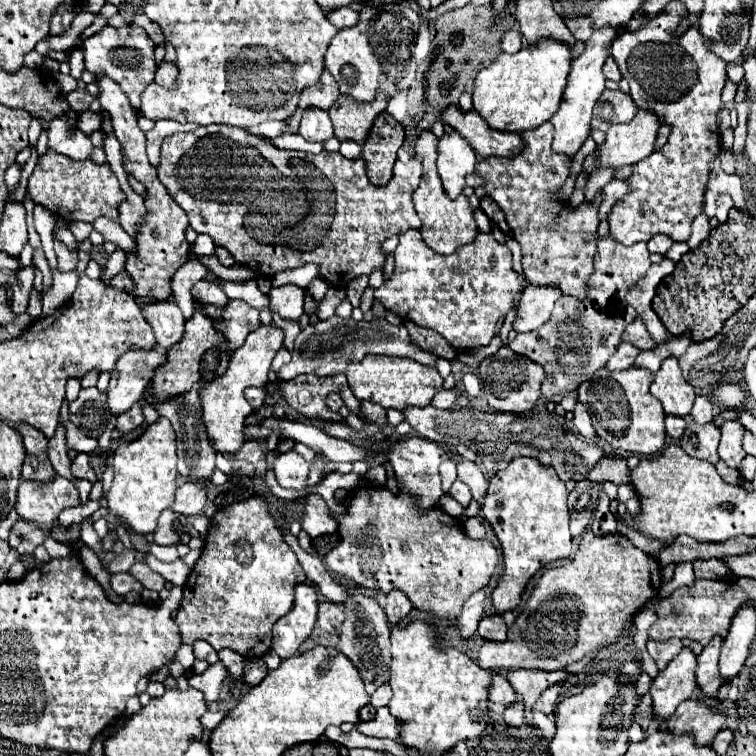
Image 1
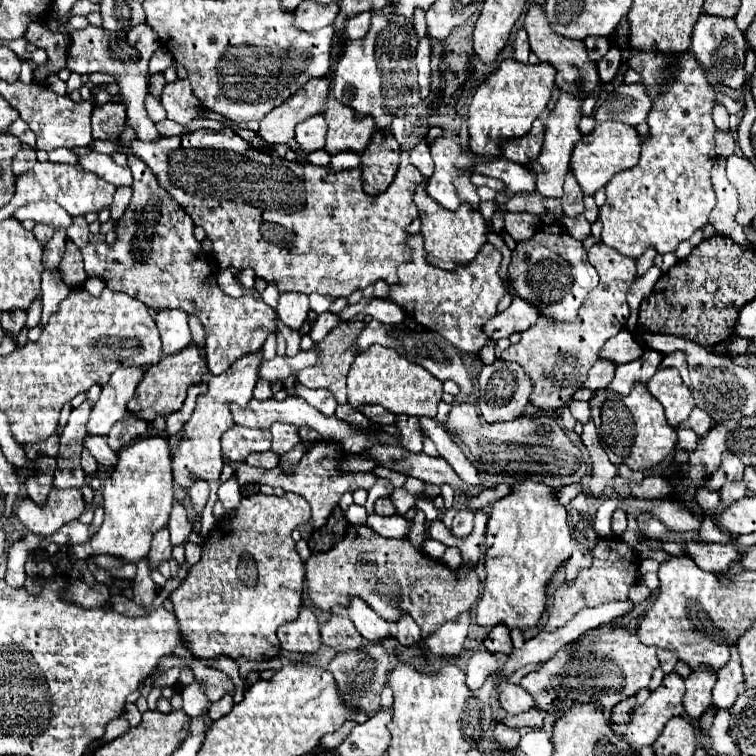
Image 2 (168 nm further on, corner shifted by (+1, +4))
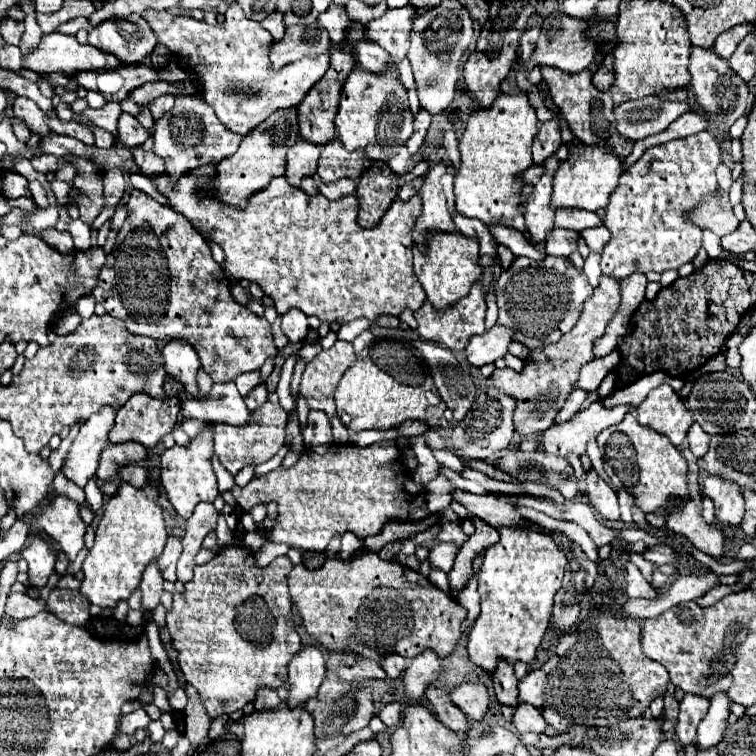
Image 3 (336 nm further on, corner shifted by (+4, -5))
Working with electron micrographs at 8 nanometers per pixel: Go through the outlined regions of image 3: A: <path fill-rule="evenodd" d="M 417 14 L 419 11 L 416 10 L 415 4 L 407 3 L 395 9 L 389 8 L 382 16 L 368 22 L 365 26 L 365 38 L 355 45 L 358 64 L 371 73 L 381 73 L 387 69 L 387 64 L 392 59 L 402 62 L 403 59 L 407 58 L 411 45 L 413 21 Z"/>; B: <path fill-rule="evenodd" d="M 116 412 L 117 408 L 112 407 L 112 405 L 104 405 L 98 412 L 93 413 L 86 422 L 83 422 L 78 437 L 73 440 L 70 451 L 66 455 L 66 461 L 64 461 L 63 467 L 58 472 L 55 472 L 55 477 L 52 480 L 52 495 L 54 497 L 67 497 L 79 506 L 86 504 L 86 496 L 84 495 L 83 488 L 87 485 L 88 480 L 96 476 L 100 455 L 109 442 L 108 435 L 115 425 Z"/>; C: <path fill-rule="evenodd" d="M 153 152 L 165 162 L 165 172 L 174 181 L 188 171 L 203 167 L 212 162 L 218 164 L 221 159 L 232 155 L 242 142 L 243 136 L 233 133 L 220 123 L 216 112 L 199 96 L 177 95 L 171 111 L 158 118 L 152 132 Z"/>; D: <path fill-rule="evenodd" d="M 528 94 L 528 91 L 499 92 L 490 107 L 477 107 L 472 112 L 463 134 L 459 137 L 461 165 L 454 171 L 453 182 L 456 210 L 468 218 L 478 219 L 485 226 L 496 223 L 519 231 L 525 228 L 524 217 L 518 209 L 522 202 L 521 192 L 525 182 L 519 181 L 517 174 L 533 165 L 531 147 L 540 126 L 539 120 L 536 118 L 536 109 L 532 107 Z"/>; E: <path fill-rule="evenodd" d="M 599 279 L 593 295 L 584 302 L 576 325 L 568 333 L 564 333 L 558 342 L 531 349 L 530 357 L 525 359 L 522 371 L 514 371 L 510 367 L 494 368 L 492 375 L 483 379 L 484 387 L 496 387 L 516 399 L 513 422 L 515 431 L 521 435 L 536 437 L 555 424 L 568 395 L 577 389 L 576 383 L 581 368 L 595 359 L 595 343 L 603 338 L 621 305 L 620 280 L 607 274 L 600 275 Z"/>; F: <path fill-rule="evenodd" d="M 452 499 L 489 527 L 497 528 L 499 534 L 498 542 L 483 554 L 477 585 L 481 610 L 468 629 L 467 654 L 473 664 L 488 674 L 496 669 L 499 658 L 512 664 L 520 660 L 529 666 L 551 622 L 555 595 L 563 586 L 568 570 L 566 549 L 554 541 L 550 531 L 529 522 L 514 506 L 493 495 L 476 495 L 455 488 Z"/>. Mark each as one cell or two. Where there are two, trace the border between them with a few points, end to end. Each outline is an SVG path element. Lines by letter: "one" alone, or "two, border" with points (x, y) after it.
A: two, border (365, 38), (377, 42), (392, 58)
B: two, border (61, 470), (66, 477), (82, 488)
C: one
D: one
E: one
F: two, border (528, 523), (512, 525), (496, 527)

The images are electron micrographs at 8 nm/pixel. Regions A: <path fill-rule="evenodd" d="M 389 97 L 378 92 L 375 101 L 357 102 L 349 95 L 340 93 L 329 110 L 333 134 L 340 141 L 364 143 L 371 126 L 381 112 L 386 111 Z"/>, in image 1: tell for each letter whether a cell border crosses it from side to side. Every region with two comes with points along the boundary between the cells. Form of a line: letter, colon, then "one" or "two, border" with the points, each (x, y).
A: one

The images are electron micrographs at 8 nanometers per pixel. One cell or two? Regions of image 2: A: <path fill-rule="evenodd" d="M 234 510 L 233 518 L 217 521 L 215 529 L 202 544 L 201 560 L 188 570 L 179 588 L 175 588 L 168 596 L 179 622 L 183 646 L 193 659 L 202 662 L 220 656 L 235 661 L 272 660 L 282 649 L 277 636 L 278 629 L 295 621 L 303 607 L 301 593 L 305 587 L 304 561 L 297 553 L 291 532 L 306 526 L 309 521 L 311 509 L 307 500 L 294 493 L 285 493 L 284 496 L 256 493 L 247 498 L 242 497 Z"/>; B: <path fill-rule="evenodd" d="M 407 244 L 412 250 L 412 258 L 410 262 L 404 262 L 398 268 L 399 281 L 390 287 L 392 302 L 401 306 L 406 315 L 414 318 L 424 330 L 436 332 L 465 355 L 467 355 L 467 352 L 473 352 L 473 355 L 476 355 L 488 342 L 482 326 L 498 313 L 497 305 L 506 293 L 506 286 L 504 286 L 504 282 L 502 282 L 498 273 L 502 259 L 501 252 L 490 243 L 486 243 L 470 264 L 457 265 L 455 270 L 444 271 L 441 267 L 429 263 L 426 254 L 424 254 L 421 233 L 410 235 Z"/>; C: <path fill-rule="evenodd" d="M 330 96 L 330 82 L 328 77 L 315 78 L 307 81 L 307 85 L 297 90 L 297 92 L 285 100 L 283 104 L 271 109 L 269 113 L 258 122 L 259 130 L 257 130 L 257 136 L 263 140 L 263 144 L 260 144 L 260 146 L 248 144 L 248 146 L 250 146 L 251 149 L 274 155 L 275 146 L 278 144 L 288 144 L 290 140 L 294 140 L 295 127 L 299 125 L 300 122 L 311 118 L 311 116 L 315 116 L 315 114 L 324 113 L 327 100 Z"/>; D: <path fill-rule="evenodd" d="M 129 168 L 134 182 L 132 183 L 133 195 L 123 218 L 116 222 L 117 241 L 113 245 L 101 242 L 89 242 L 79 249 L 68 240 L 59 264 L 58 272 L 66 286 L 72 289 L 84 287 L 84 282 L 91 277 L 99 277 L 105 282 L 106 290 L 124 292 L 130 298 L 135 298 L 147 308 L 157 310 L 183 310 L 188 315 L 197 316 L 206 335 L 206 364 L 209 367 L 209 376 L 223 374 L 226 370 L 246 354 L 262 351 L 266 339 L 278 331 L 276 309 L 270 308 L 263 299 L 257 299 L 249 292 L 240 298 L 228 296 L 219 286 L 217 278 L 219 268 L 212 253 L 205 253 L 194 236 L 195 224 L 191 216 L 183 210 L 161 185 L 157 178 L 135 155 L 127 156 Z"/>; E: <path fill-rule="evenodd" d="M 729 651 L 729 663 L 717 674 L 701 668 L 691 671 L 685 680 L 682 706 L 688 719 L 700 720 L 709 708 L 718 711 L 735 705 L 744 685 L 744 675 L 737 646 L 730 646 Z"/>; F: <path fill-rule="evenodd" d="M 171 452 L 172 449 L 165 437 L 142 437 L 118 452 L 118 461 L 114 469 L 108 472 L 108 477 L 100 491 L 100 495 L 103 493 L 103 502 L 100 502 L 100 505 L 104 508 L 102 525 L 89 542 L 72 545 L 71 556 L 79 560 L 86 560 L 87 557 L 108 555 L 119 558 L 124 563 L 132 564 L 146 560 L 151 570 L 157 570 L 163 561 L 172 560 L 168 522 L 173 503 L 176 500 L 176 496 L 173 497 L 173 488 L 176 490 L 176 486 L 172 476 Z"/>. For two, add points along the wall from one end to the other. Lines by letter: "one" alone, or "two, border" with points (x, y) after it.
A: one
B: one
C: one
D: two, border (80, 249), (84, 274), (87, 278)
E: two, border (716, 674), (711, 691), (710, 705), (712, 707)
F: two, border (167, 527), (162, 527), (152, 537), (146, 559)

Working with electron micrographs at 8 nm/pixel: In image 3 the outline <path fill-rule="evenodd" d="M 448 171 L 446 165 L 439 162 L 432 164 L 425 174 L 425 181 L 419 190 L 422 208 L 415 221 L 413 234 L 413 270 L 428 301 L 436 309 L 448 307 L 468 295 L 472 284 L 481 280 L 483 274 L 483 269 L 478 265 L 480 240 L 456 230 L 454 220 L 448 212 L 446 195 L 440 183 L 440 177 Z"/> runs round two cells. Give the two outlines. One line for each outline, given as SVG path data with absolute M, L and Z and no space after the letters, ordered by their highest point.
M444 163L432 164L425 174L425 181L419 190L422 208L415 221L413 241L421 248L425 246L425 234L427 232L453 232L456 230L454 220L448 212L442 183L440 183L440 177L448 171L449 169Z
M460 230L430 231L425 234L424 248L413 245L413 270L432 306L438 309L456 303L468 295L475 281L481 280L480 247L479 239L463 235Z

